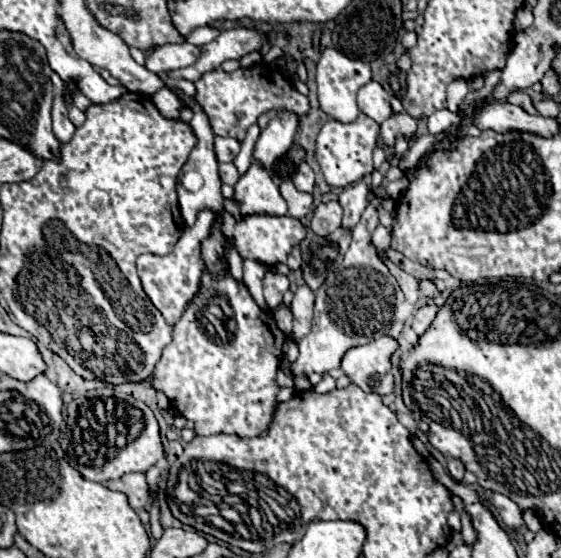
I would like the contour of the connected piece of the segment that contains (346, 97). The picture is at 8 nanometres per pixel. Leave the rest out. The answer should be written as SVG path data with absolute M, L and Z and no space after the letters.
M328 47L322 51L320 61L316 65L316 81L318 81L318 101L320 101L322 111L334 119L352 123L360 113L358 105L356 105L356 93L360 87L364 87L368 81L372 81L372 69L368 63L358 61L358 59L348 59L340 51Z

